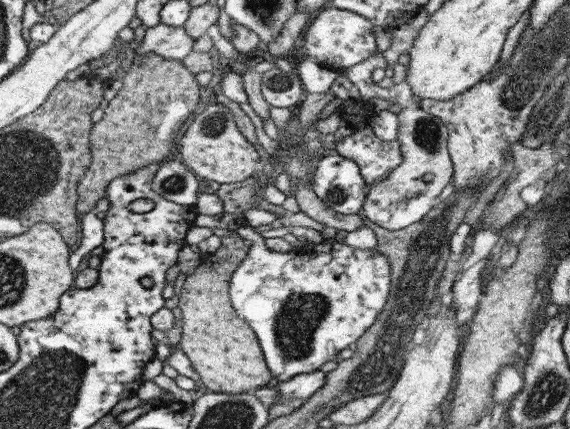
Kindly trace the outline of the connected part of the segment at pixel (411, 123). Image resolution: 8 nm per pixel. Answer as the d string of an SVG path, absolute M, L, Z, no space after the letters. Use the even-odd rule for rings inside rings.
M376 50L364 61L347 67L345 77L357 87L360 98L367 101L372 97L378 97L393 101L402 107L397 114L396 141L400 144L403 160L384 180L370 187L361 206L362 215L370 223L376 223L380 229L386 231L402 231L437 206L438 195L452 178L453 168L447 152L447 127L437 117L429 115L418 104L412 102L408 82L402 80L390 88L382 88L370 80L370 73L374 69L384 70L387 67L384 56Z

